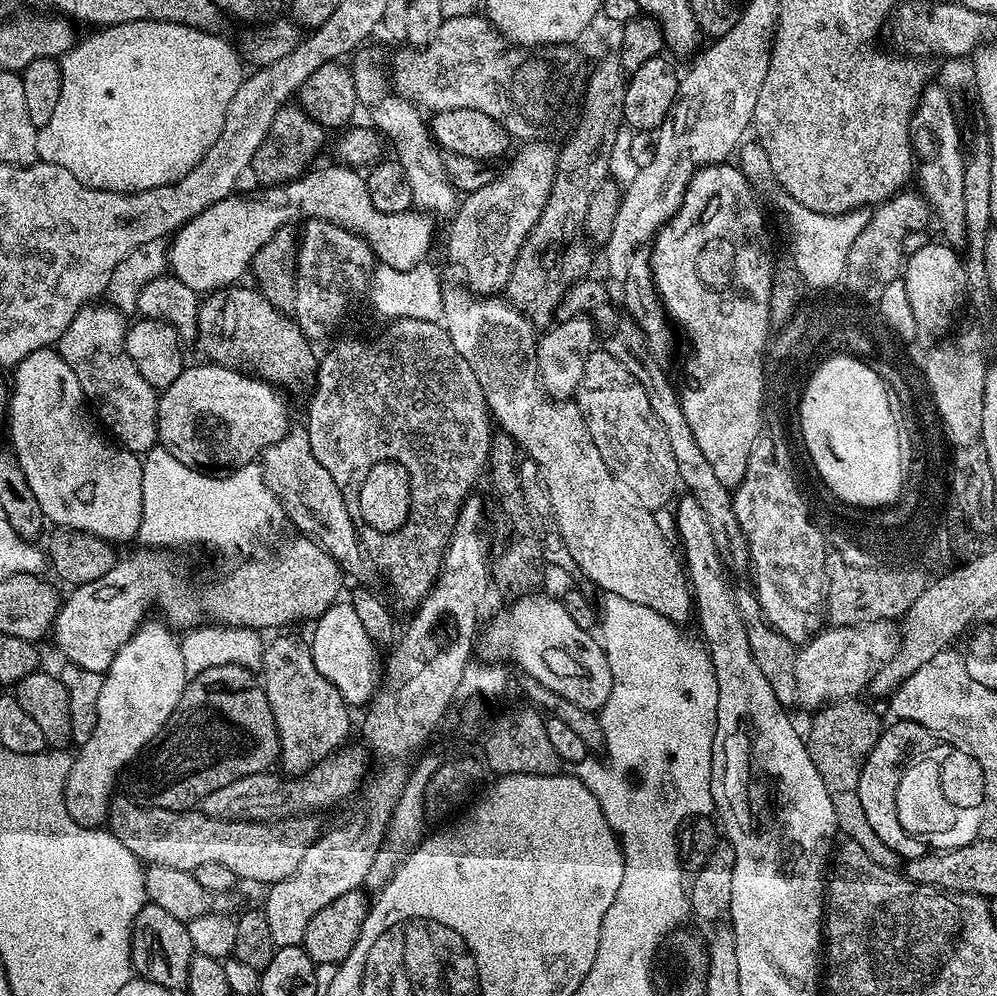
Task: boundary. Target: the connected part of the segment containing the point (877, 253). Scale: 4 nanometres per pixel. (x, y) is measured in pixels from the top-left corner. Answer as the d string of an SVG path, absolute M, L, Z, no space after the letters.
M901 190L875 209L872 221L862 230L850 249L846 281L865 296L876 296L888 280L902 276L902 238L911 232L923 232L929 226L930 207L919 191Z

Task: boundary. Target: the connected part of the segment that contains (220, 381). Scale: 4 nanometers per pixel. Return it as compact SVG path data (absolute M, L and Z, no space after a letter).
M201 362L193 366L185 367L182 374L178 374L178 378L174 378L174 382L170 382L170 386L166 386L159 393L156 405L158 406L158 414L156 415L156 438L159 447L170 450L170 454L174 454L174 458L178 458L178 462L182 462L191 468L201 470L231 470L241 468L247 464L259 461L261 455L274 442L281 440L284 435L290 431L290 423L288 424L288 404L284 401L284 396L279 387L269 384L267 381L257 378L255 375L249 374L238 369L224 368L221 365L211 362Z

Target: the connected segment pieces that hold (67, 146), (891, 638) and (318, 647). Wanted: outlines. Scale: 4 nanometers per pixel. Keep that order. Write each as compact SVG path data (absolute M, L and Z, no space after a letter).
M139 20L129 24L113 24L89 32L92 33L85 40L77 39L71 49L59 57L62 94L58 94L58 106L54 106L54 115L50 117L50 122L46 122L46 126L37 131L37 157L45 164L62 166L62 170L70 170L70 174L74 174L74 178L78 178L78 182L86 186L101 188L107 192L141 192L147 188L181 180L204 157L206 150L214 146L218 134L222 134L222 122L226 122L226 106L230 106L234 90L238 90L246 75L241 53L233 45L232 49L222 37L214 36L216 34L207 29L170 23L167 20Z
M891 620L858 626L828 626L797 651L794 678L798 682L799 707L819 710L833 700L856 698L872 683L876 671L900 649L902 632Z
M351 602L331 604L315 624L310 647L318 674L322 674L322 678L336 687L345 704L367 705L382 684L382 656L376 653L379 652L378 646L370 638L370 634L366 634L362 622L358 622L354 606Z

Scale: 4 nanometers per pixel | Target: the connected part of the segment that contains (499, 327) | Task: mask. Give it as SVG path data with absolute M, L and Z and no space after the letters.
M459 287L444 289L444 329L450 334L450 342L454 342L466 362L470 362L484 391L491 419L495 423L497 420L499 427L511 435L523 451L525 448L524 452L540 468L550 490L554 518L571 557L577 563L579 575L594 584L601 593L609 592L618 598L627 598L630 602L638 602L638 606L650 606L650 610L673 624L684 625L694 605L681 557L675 547L672 549L668 545L665 529L658 526L655 515L649 509L638 506L638 502L631 500L616 485L606 462L602 462L602 454L598 454L598 446L594 446L594 438L590 438L590 430L586 430L586 422L575 399L557 400L544 391L536 361L538 332L532 321L499 295L475 296L467 287Z

